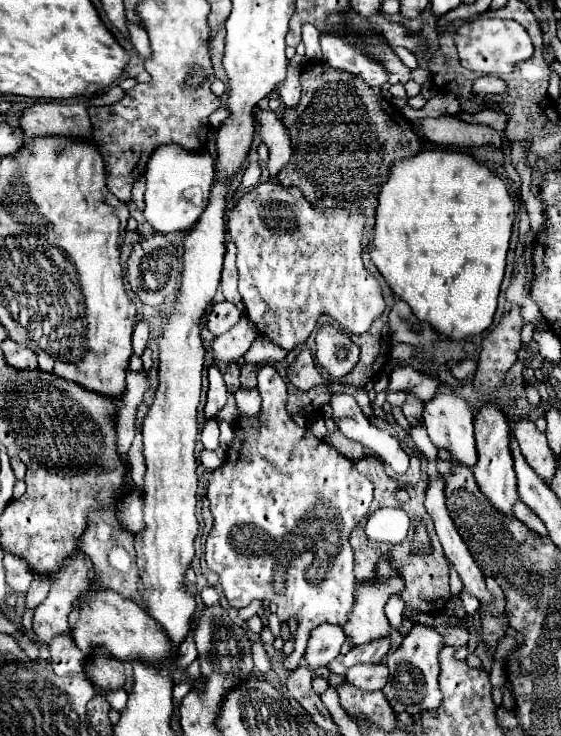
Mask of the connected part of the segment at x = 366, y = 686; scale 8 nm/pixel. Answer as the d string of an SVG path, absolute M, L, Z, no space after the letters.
M355 664L345 674L345 680L363 690L383 690L389 682L389 668L385 664Z

